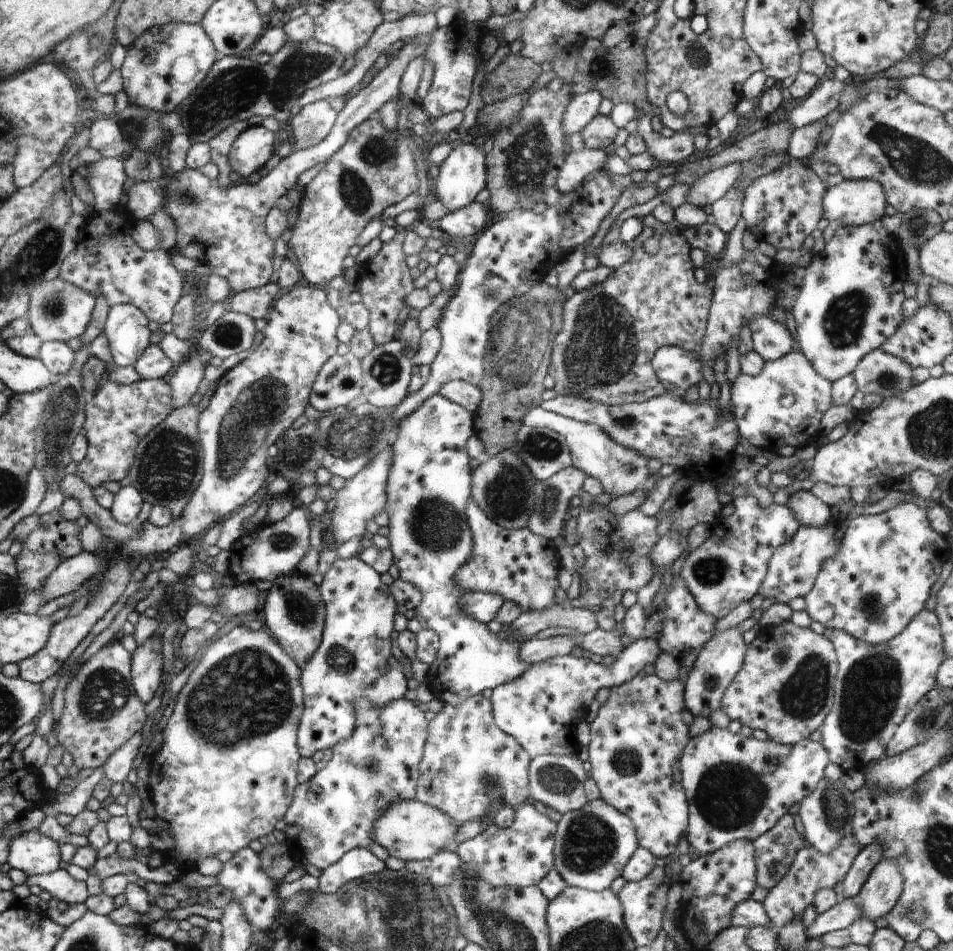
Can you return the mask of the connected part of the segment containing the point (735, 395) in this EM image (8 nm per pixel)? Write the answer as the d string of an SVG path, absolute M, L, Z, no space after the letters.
M797 348L777 361L765 361L762 372L758 376L748 376L740 372L736 381L730 385L731 412L739 434L752 446L762 448L766 454L778 454L781 446L794 446L799 450L803 446L815 444L821 436L822 416L833 405L832 383L820 376Z

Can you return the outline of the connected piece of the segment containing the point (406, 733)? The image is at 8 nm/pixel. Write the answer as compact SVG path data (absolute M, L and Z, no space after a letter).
M404 697L378 706L369 698L358 698L356 728L353 733L334 745L332 758L324 768L306 782L298 785L289 812L283 818L287 846L295 867L304 867L318 874L336 864L349 850L368 848L372 840L373 822L385 812L390 804L414 799L417 793L419 764L423 757L428 736L426 718L418 706Z

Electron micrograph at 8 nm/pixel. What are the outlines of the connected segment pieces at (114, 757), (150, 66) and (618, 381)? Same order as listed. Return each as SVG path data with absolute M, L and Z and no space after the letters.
M136 732L132 738L129 738L118 750L115 750L102 768L106 777L113 783L127 780L128 773L132 770L132 762L138 754L138 748L142 744L142 732Z
M172 21L168 25L148 30L128 47L120 72L123 90L130 105L166 114L190 96L216 64L216 51L212 39L201 23Z
M644 227L644 230L642 230L634 240L626 243L632 252L631 257L622 266L613 270L612 274L609 274L609 277L606 278L604 282L581 291L573 291L573 293L564 300L562 315L563 325L555 336L556 340L554 340L552 362L548 365L548 372L552 374L556 382L554 390L556 390L558 395L574 395L575 397L582 397L586 400L590 399L591 401L601 402L602 404L607 405L643 403L649 401L651 398L662 396L666 392L665 386L662 386L662 383L658 380L657 374L653 371L651 365L652 357L661 346L679 346L684 350L691 352L695 357L698 357L701 354L702 343L707 329L707 320L709 319L709 308L713 297L713 290L705 283L696 282L695 267L692 265L692 260L690 259L691 246L682 231L666 231L665 233L662 233L660 249L656 254L649 254L644 251L644 241L648 240L648 238L654 234L656 234L654 228Z

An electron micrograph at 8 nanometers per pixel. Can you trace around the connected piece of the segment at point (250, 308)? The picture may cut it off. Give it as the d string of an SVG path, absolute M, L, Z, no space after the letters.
M268 283L264 286L232 293L226 300L226 308L230 311L247 314L250 318L267 318L268 312L272 310L280 292L280 284Z

